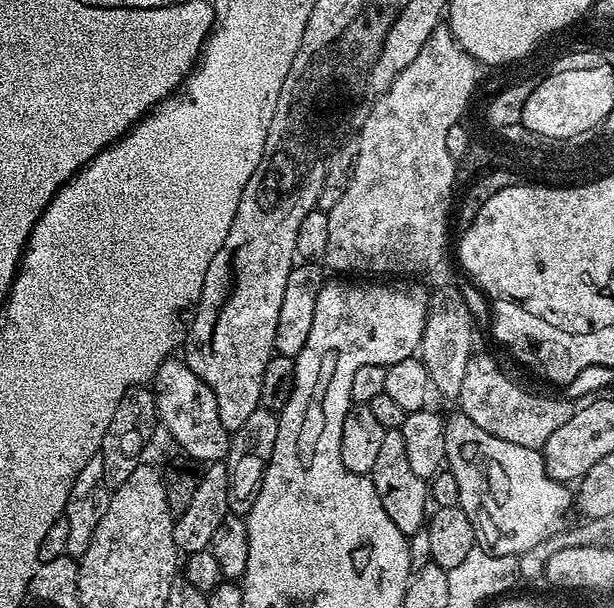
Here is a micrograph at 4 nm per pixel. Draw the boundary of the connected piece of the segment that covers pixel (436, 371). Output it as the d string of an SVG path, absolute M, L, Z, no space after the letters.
M443 291L429 299L427 320L420 337L418 354L427 371L430 386L439 395L454 400L461 389L461 381L465 377L467 363L471 360L471 315L467 307L455 295Z

